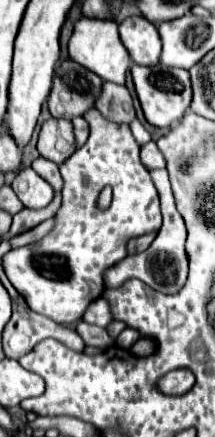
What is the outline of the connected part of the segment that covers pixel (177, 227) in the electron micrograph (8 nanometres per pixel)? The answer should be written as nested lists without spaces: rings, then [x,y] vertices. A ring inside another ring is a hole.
[[[134,120],[130,124],[132,128],[132,134],[136,138],[136,142],[142,146],[142,152],[140,152],[140,158],[144,160],[144,166],[150,168],[150,176],[152,176],[152,182],[158,191],[160,206],[162,206],[162,216],[164,216],[164,222],[158,230],[158,236],[154,238],[154,242],[150,244],[148,250],[140,252],[140,254],[134,254],[134,256],[126,256],[122,262],[118,262],[116,266],[112,266],[108,272],[104,272],[104,280],[128,280],[128,278],[138,278],[142,282],[146,282],[148,286],[152,286],[154,290],[158,292],[164,292],[164,294],[174,294],[178,292],[184,282],[186,282],[186,274],[188,274],[188,260],[186,260],[186,252],[184,252],[184,240],[186,240],[186,226],[184,226],[184,220],[182,216],[178,214],[176,210],[176,204],[170,184],[170,178],[168,170],[164,168],[166,166],[166,160],[162,156],[162,152],[158,150],[156,142],[150,142],[150,134],[148,130],[138,122]]]

